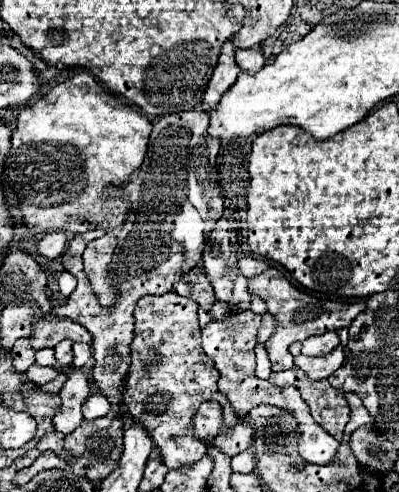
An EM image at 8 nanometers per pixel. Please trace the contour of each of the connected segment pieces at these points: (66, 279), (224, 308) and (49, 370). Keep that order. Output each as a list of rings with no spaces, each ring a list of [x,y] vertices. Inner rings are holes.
[[[65,271],[65,273],[59,277],[59,293],[61,293],[63,297],[69,297],[69,295],[75,291],[75,287],[77,287],[77,279]]]
[[[215,301],[213,307],[211,307],[207,313],[209,313],[213,319],[221,321],[221,319],[225,319],[225,315],[229,315],[229,303],[225,303],[225,301]]]
[[[31,365],[27,371],[27,377],[35,383],[35,385],[45,385],[51,379],[57,377],[57,371],[53,367],[39,367],[39,365]]]

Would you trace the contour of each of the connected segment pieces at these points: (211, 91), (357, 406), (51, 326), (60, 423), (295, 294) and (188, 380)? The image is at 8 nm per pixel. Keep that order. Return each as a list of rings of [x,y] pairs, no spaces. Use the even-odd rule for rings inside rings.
[[[227,41],[221,49],[221,55],[219,55],[219,63],[215,67],[215,73],[205,89],[205,95],[203,95],[203,105],[201,109],[203,111],[211,111],[213,107],[217,107],[217,103],[221,101],[221,95],[237,81],[237,75],[239,75],[239,67],[235,63],[235,49],[233,49],[233,43]]]
[[[347,393],[345,397],[347,397],[349,407],[351,407],[351,421],[347,423],[347,427],[351,425],[351,429],[357,429],[357,427],[363,427],[363,425],[375,425],[371,415],[367,413],[367,409],[363,407],[363,403],[361,403],[361,399],[357,395]]]
[[[37,319],[37,323],[33,325],[33,337],[31,337],[31,345],[35,351],[39,349],[53,349],[59,341],[63,339],[71,339],[73,343],[91,343],[91,335],[89,331],[69,319]]]
[[[71,371],[69,379],[67,379],[67,383],[65,383],[65,387],[59,395],[61,395],[61,407],[55,411],[51,421],[53,421],[55,431],[59,431],[63,435],[69,435],[83,421],[81,405],[89,397],[87,377],[81,371]]]
[[[269,267],[261,275],[249,279],[247,291],[251,295],[261,297],[267,303],[269,313],[277,321],[277,329],[271,339],[265,343],[265,351],[271,361],[271,371],[285,371],[293,363],[293,355],[289,355],[289,345],[295,341],[305,341],[311,335],[321,335],[325,331],[337,331],[341,327],[349,327],[351,321],[365,309],[365,299],[347,299],[347,301],[321,301],[307,291],[293,287],[283,271]]]
[[[175,291],[159,297],[145,295],[135,305],[135,339],[131,343],[133,363],[125,381],[123,403],[127,413],[149,429],[169,469],[189,467],[205,455],[207,443],[193,435],[189,421],[197,413],[199,405],[209,399],[223,405],[223,427],[215,445],[229,457],[235,457],[253,443],[253,427],[245,419],[233,415],[229,399],[217,389],[219,371],[205,351],[201,351],[197,309],[199,307],[193,299],[175,295]]]

